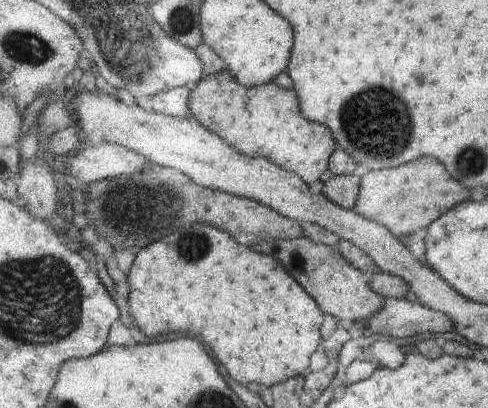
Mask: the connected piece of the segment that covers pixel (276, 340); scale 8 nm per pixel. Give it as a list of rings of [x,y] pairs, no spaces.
[[[210,224],[177,228],[167,238],[147,246],[137,254],[127,279],[131,285],[131,314],[145,336],[153,338],[169,332],[203,336],[215,350],[219,362],[242,384],[272,387],[306,375],[310,372],[312,356],[324,341],[322,326],[326,314],[307,289],[297,284],[277,260],[271,262],[271,256],[239,244],[231,233]]]

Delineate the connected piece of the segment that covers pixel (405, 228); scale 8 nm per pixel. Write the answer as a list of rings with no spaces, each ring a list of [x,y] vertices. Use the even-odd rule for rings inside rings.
[[[425,156],[423,160],[405,164],[401,168],[372,170],[364,174],[358,204],[353,212],[385,225],[396,237],[411,236],[412,232],[428,228],[442,214],[469,198],[470,188],[455,180],[437,158]]]

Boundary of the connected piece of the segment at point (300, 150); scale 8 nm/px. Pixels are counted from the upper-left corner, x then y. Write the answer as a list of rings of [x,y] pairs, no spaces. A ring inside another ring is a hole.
[[[224,70],[206,76],[196,84],[191,90],[189,106],[191,116],[245,156],[268,158],[281,168],[302,177],[308,185],[319,182],[321,176],[330,170],[330,158],[338,147],[334,132],[303,116],[295,89],[281,88],[275,82],[247,87],[239,84],[231,72]]]

